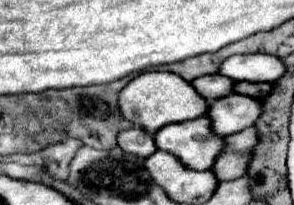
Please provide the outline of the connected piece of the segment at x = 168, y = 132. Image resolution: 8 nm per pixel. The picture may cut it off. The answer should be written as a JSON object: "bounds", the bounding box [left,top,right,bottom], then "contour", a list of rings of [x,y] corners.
{"bounds":[155,116,223,170],"contour":[[[201,116],[195,120],[163,126],[155,134],[155,144],[159,150],[175,154],[193,170],[211,170],[219,150],[223,148],[223,138],[211,130],[211,120]]]}

